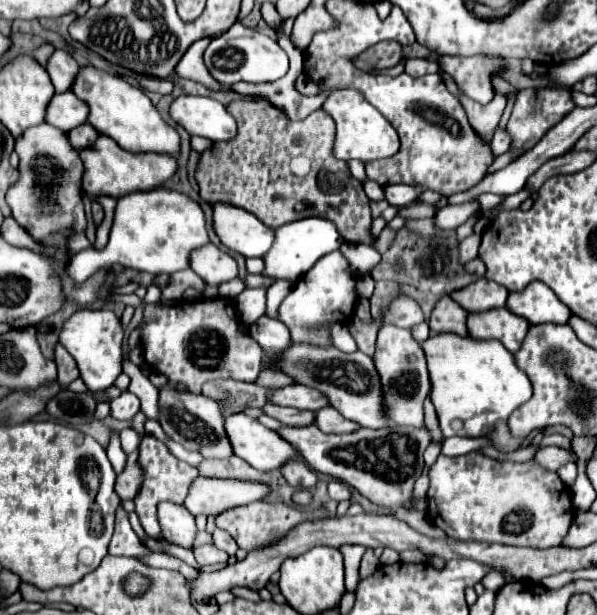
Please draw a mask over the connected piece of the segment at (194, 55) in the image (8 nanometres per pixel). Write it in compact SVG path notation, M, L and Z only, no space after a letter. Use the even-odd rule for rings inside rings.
M203 39L203 41L193 43L193 45L187 49L187 53L183 55L183 59L179 61L179 65L177 65L177 75L183 77L183 79L199 81L199 83L203 83L207 89L211 89L211 91L221 91L221 89L223 89L221 83L217 83L217 81L209 75L205 63L203 63L203 53L205 53L207 45L209 45L209 39Z

